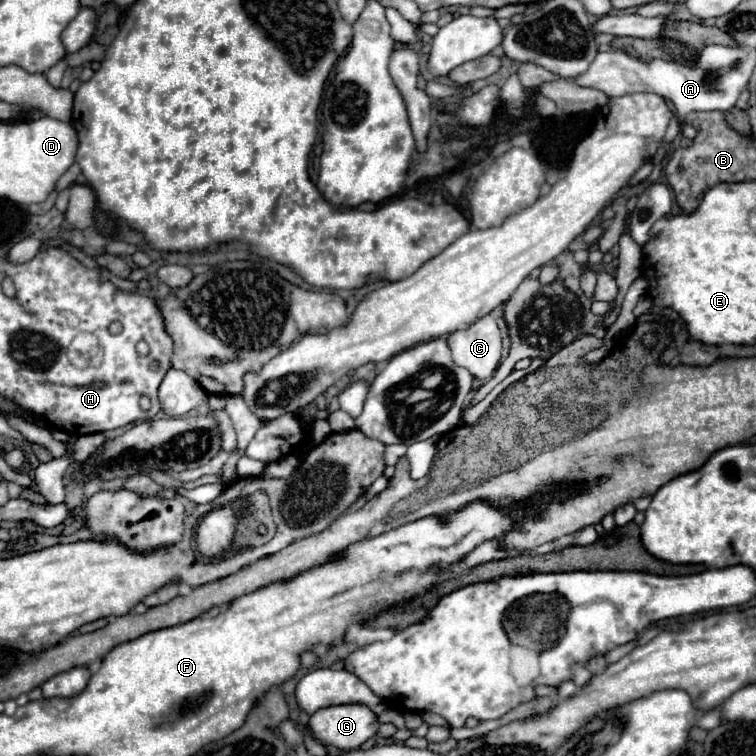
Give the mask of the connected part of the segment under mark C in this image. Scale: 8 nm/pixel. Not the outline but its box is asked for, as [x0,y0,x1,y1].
[449,314,503,378]

